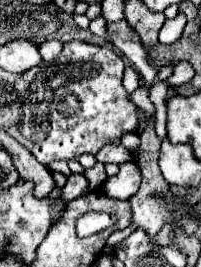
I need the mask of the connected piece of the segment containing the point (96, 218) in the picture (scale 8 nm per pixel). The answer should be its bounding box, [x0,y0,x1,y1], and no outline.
[76,211,116,237]

